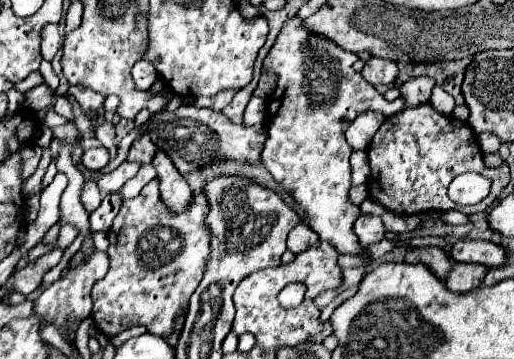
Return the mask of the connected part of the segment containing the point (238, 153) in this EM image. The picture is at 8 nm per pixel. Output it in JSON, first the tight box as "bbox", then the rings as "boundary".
{"bbox":[147,105,267,175],"boundary":[[[181,105],[175,111],[159,111],[153,115],[153,121],[147,127],[147,135],[151,141],[165,151],[181,175],[195,171],[199,165],[205,165],[213,159],[211,153],[217,153],[219,157],[237,159],[237,161],[249,161],[257,163],[263,151],[263,145],[267,141],[267,127],[263,123],[251,125],[251,127],[239,127],[233,125],[223,113],[211,111],[211,109],[199,109],[195,105]]]}

